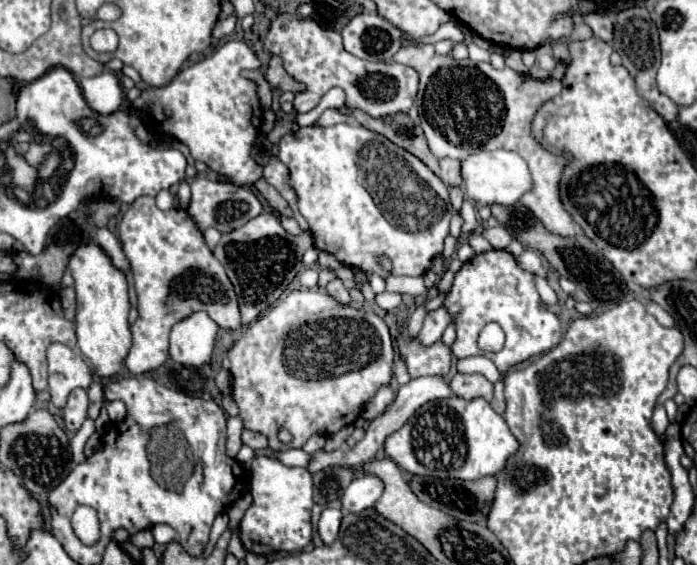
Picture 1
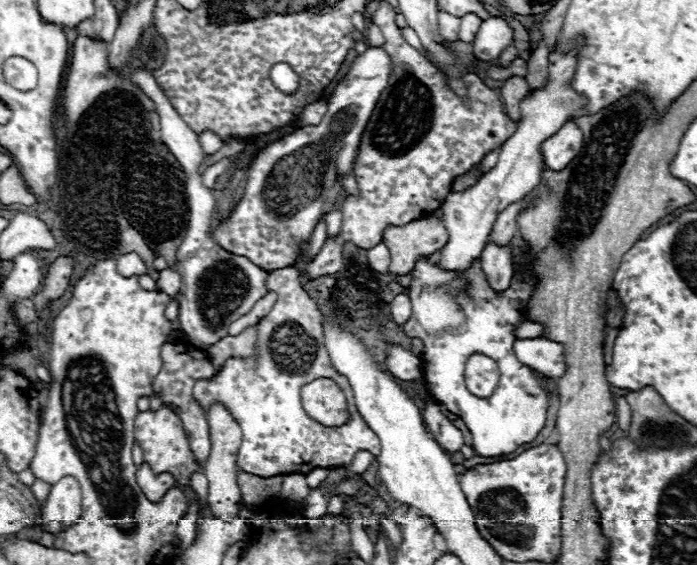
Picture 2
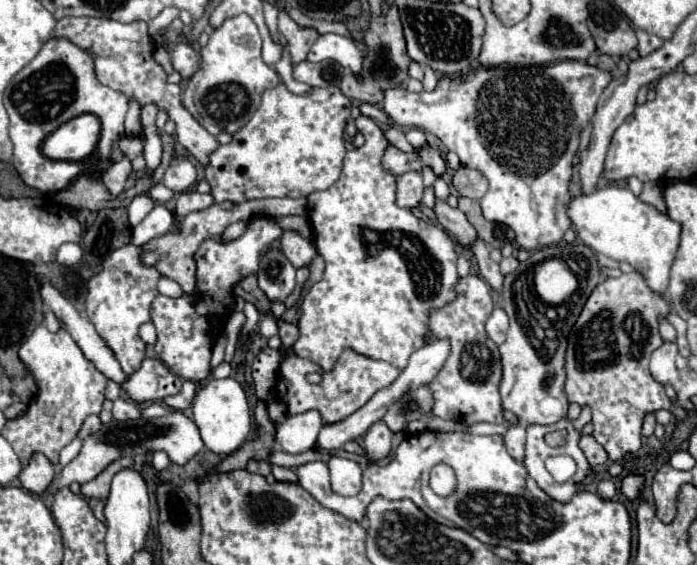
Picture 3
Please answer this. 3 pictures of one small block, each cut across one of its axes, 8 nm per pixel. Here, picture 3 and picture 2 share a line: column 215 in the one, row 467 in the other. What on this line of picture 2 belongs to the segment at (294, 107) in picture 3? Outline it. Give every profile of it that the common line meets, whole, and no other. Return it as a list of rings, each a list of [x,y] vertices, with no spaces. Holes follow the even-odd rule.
[[[162,406],[156,412],[152,412],[152,410],[140,412],[138,418],[134,420],[134,436],[136,436],[136,442],[144,450],[144,460],[150,464],[150,468],[156,474],[158,472],[170,472],[176,478],[176,482],[180,486],[184,486],[184,484],[188,484],[188,478],[192,472],[202,470],[194,460],[194,454],[190,450],[190,444],[188,444],[184,430],[182,430],[180,418],[168,406]]]

